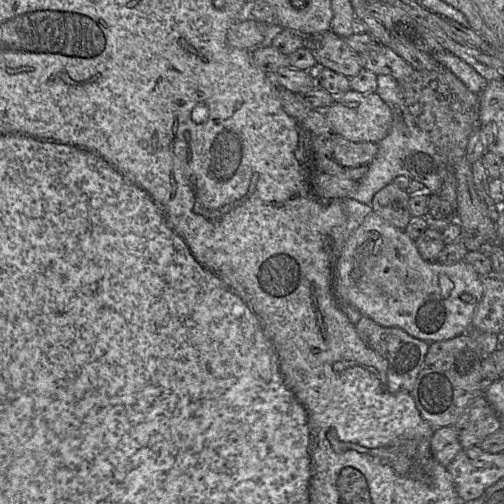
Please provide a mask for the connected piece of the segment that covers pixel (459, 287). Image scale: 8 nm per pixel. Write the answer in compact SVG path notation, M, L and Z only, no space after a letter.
M371 212L345 242L333 275L333 293L341 304L350 304L362 316L384 327L398 327L412 337L432 343L452 339L471 328L474 311L483 296L477 271L464 260L451 265L424 260L411 239L401 230Z

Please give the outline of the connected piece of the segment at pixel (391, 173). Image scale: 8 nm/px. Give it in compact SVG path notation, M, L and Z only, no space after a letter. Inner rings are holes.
M377 75L376 93L389 106L392 113L392 125L389 133L378 142L378 152L365 176L358 181L358 187L352 198L364 204L370 204L374 195L384 186L392 183L397 176L406 176L424 184L428 193L440 193L443 182L443 159L437 153L428 134L420 129L403 99L400 84L389 75Z

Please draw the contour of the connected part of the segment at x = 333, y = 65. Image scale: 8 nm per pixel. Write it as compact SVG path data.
M330 30L306 36L304 47L311 51L318 67L328 68L350 79L363 67L360 55L349 47L345 39Z

